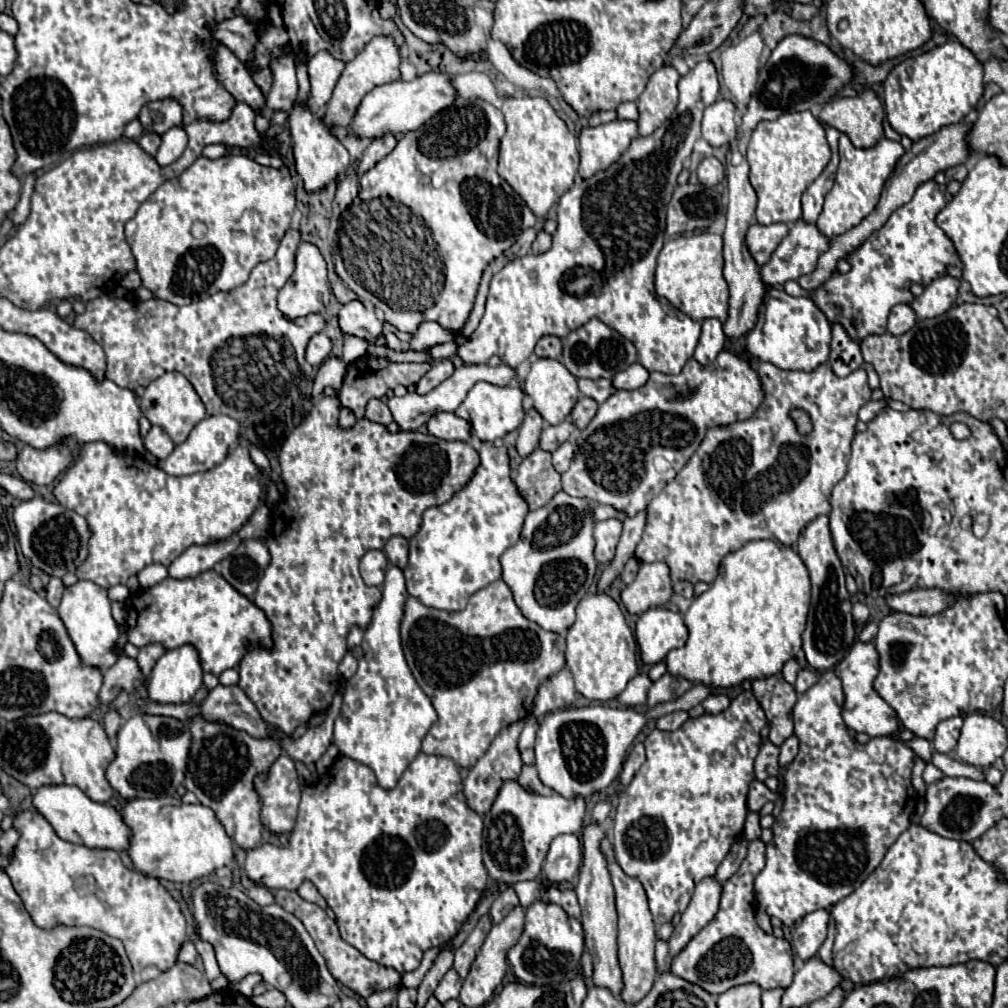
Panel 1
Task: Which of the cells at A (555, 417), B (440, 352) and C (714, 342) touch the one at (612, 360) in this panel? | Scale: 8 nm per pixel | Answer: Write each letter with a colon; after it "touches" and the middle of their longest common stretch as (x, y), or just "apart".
A: touches (568, 370)
B: apart
C: apart

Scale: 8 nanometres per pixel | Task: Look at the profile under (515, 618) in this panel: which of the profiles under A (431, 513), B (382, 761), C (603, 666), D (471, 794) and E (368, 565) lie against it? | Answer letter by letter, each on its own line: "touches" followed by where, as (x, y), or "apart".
A: touches (448, 610)
B: touches (413, 675)
C: touches (565, 650)
D: touches (491, 742)
E: apart

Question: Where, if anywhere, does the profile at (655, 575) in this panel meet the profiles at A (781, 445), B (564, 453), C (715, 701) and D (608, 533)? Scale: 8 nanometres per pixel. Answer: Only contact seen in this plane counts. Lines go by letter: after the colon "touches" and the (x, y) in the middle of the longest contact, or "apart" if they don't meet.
A: touches (661, 562)
B: apart
C: apart
D: apart

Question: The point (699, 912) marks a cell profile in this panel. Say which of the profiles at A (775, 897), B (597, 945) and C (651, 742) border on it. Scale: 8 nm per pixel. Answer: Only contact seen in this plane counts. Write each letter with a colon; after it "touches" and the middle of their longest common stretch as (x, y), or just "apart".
A: apart
B: apart
C: touches (694, 890)

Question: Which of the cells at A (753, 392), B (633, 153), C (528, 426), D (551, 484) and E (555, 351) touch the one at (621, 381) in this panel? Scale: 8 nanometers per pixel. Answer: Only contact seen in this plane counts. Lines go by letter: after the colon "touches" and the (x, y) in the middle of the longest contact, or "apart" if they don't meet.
A: touches (635, 388)
B: touches (643, 366)
C: apart
D: apart
E: apart

